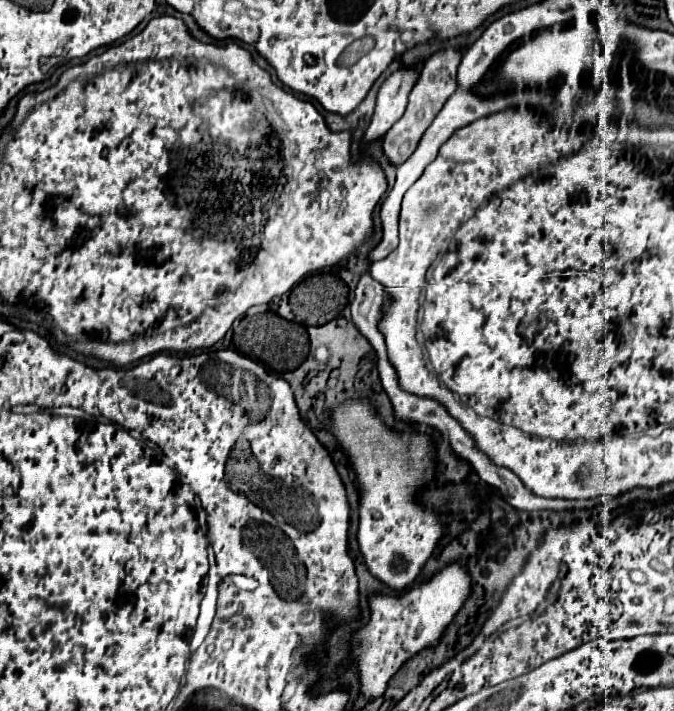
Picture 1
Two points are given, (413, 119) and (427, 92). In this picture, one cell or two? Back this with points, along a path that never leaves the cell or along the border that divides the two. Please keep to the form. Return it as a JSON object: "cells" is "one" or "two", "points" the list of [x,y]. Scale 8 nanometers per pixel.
{"cells":"one","points":[[411,117]]}

